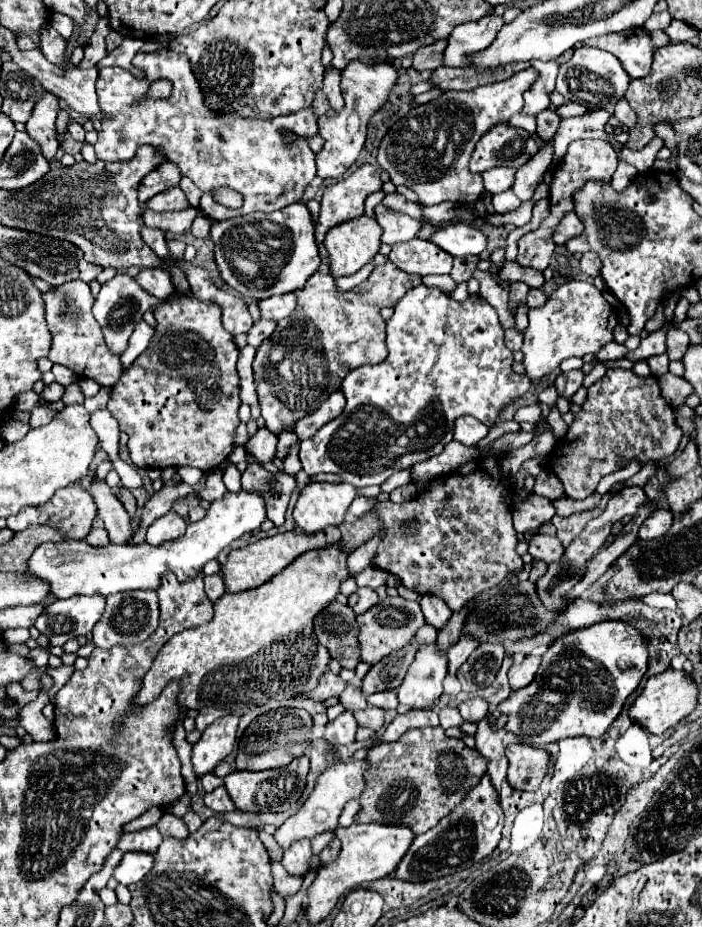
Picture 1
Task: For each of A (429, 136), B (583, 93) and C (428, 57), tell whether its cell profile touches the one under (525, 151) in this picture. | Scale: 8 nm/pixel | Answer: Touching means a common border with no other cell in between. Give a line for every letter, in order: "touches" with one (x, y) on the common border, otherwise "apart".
A: touches (474, 148)
B: apart
C: apart

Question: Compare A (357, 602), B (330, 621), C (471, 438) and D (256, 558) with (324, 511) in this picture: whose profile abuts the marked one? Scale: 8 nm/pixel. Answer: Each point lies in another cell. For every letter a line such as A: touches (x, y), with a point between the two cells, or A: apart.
A: apart
B: apart
C: apart
D: touches (311, 533)

